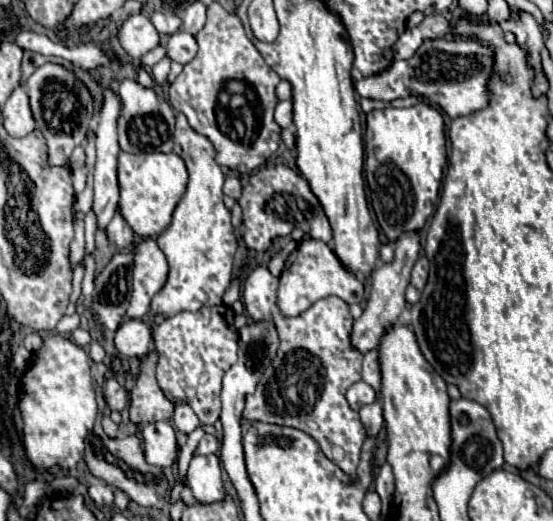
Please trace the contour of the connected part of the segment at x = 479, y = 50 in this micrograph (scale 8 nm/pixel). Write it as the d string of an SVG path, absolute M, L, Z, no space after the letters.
M435 40L425 42L413 58L395 60L395 68L391 66L383 74L375 78L355 80L353 86L361 98L391 102L395 98L407 98L411 94L423 96L435 104L439 104L451 118L471 114L489 104L489 78L495 66L495 52L491 46L479 40Z

